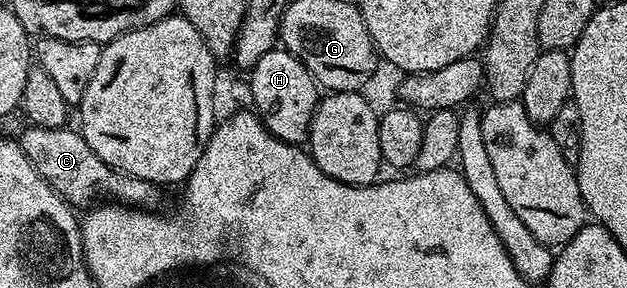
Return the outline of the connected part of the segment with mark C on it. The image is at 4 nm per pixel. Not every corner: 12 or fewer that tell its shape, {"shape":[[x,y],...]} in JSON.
{"shape":[[26,127],[27,161],[74,209],[154,207],[158,185],[105,164],[72,127]]}

